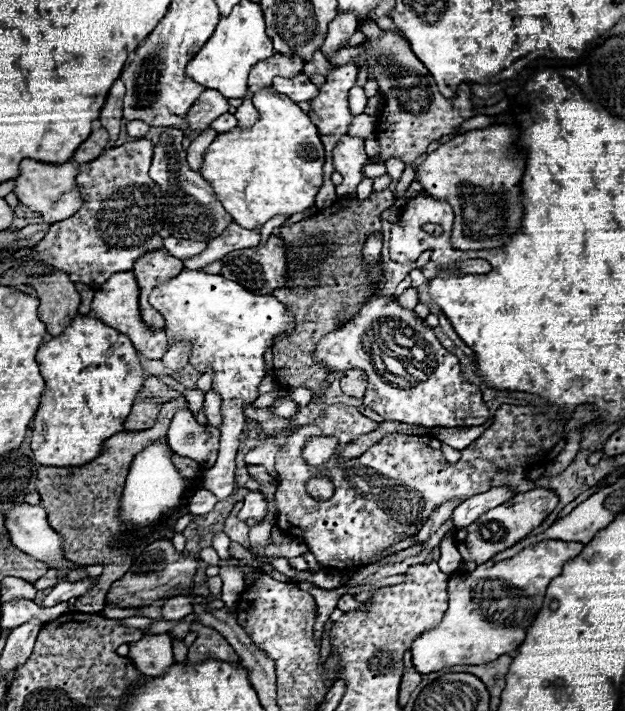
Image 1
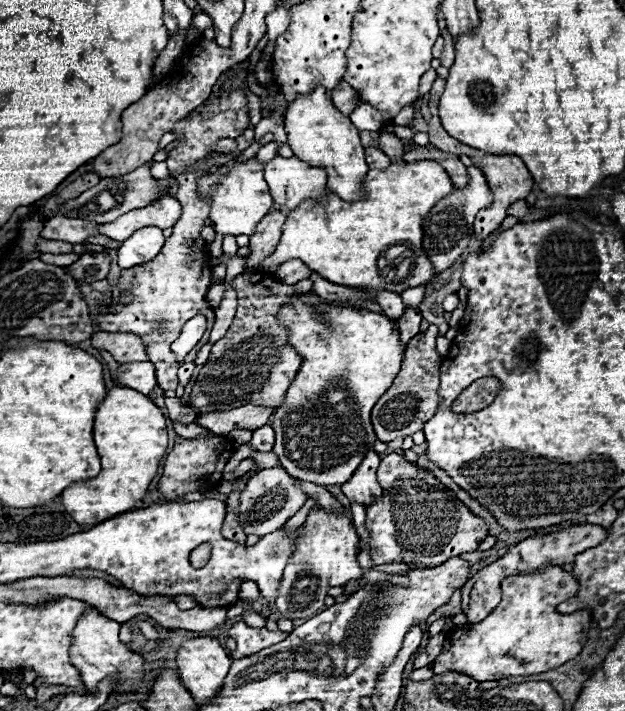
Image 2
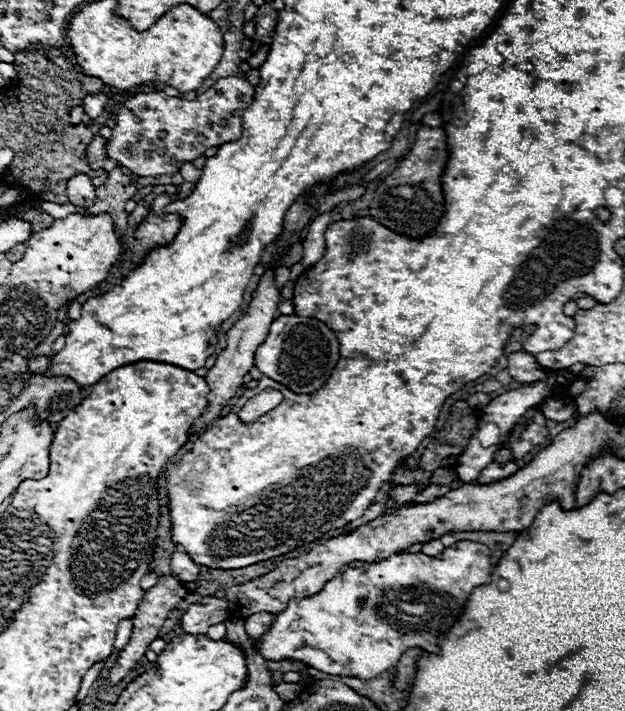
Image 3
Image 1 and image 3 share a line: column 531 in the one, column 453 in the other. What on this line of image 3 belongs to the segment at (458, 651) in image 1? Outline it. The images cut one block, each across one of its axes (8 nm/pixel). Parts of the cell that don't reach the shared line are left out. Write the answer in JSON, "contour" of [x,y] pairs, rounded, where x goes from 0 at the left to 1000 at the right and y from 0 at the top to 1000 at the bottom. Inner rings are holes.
{"contour":[[[730,762],[723,771],[710,771],[710,776],[698,785],[682,782],[675,776],[672,779],[643,776],[602,793],[570,790],[570,796],[547,799],[541,810],[522,819],[515,833],[486,838],[480,844],[477,841],[464,844],[461,855],[442,864],[432,886],[413,900],[406,900],[406,911],[416,917],[422,928],[435,931],[470,928],[474,911],[483,909],[512,911],[531,928],[477,928],[477,931],[486,931],[490,937],[522,948],[592,956],[627,940],[653,911],[672,911],[701,920],[704,917],[701,895],[710,895],[726,880],[726,872],[733,872],[733,866],[742,861],[755,830],[784,821],[784,807],[787,807],[784,774],[765,762]]]}

